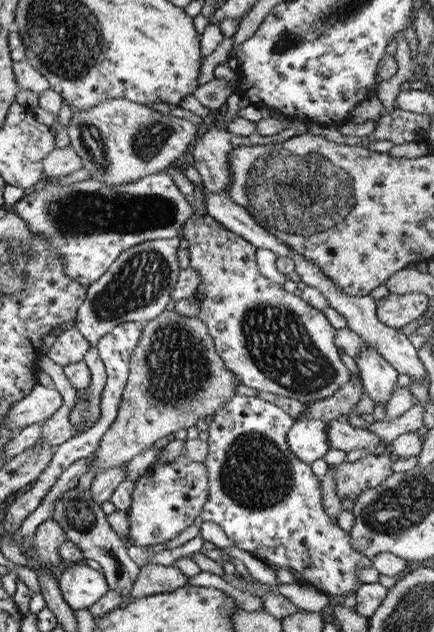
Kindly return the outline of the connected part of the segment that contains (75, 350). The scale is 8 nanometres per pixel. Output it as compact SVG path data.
M74 326L57 336L57 341L45 353L49 359L63 367L81 361L91 347L92 344Z

